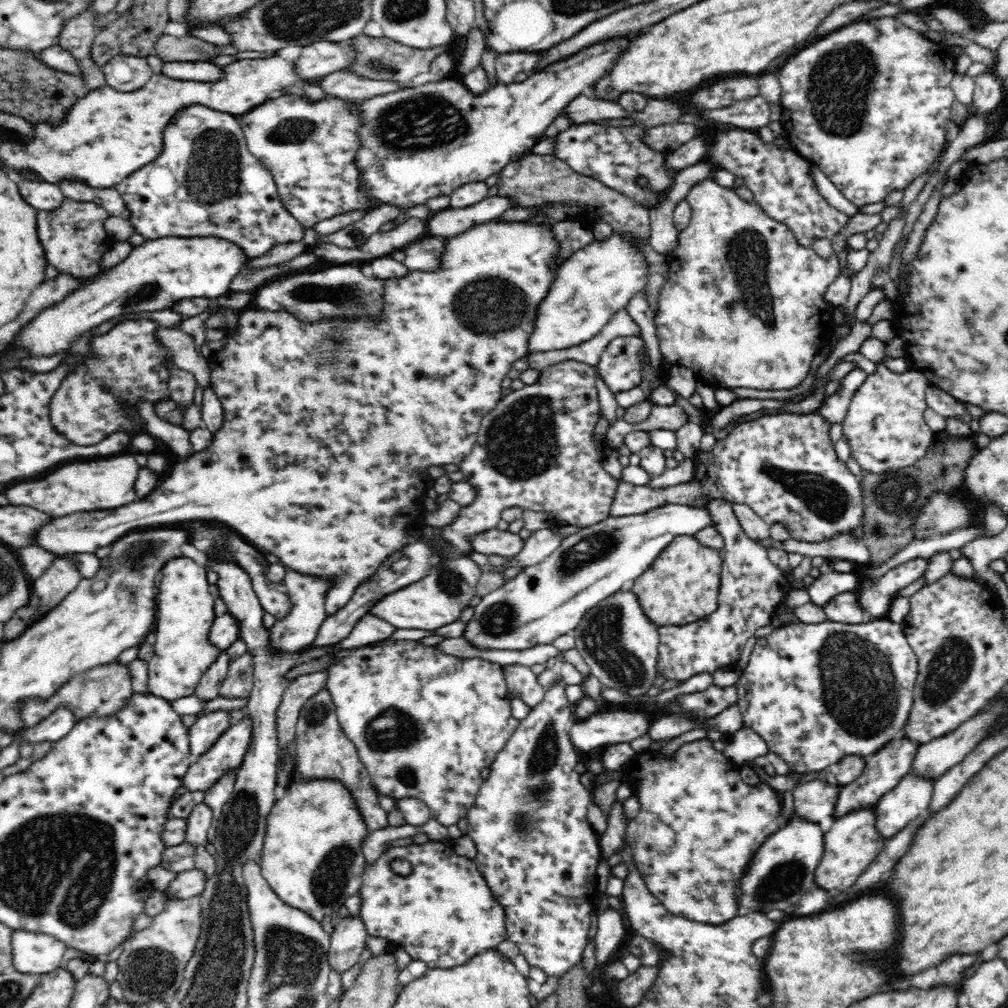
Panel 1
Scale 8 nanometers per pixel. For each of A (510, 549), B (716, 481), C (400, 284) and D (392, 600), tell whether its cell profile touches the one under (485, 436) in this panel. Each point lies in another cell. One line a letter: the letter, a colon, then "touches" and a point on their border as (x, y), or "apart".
A: touches (477, 533)
B: touches (613, 499)
C: touches (478, 430)
D: touches (450, 545)

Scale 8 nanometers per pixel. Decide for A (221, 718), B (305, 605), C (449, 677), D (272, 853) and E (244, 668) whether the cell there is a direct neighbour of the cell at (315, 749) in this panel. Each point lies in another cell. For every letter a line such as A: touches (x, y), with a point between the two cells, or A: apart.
A: apart
B: apart
C: touches (351, 741)
D: touches (349, 790)
E: apart

